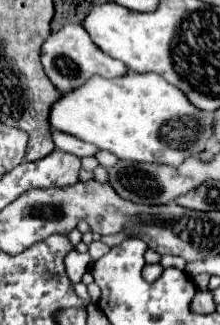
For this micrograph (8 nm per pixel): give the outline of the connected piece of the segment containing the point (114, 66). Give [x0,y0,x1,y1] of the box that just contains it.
[41,25,127,93]

